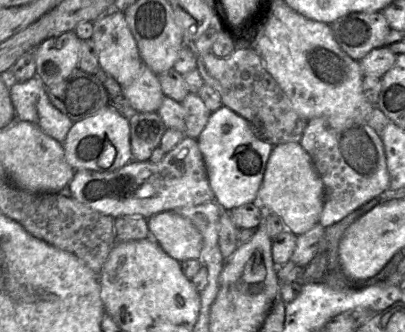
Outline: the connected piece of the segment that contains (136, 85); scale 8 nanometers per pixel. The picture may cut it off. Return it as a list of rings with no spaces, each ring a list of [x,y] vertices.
[[[145,65],[134,81],[122,88],[123,95],[137,112],[157,112],[165,97],[158,76]]]

